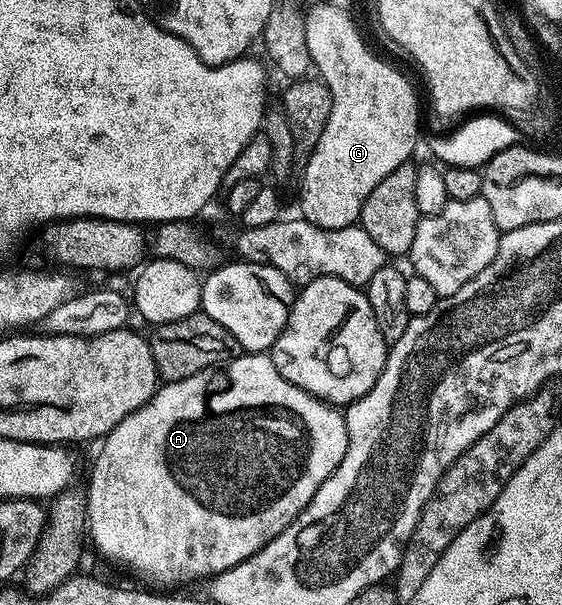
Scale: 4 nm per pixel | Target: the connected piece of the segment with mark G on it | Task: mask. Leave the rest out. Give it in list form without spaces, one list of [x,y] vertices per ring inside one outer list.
[[[323,38],[316,46],[314,43],[313,66],[314,69],[315,66],[319,69],[318,77],[327,85],[331,93],[331,111],[329,112],[329,120],[325,124],[325,132],[321,132],[321,140],[317,140],[317,148],[313,148],[309,160],[302,163],[303,187],[299,190],[299,206],[303,209],[301,214],[306,221],[326,230],[336,230],[356,225],[361,208],[365,204],[365,196],[369,196],[369,192],[373,192],[373,188],[377,188],[377,184],[381,184],[381,180],[385,180],[385,176],[389,176],[389,172],[393,172],[393,168],[404,165],[410,159],[407,157],[414,152],[415,141],[419,138],[419,98],[415,95],[410,80],[397,67],[382,62],[359,38]]]

